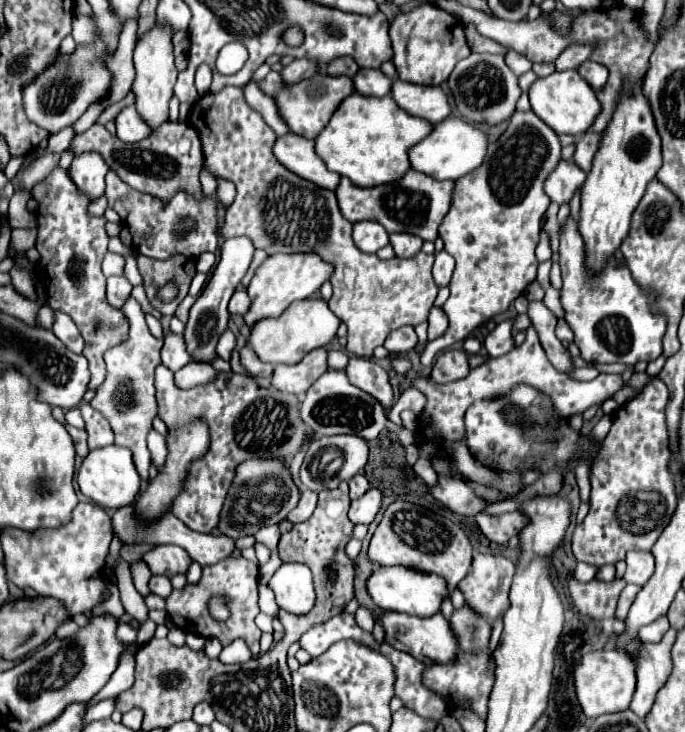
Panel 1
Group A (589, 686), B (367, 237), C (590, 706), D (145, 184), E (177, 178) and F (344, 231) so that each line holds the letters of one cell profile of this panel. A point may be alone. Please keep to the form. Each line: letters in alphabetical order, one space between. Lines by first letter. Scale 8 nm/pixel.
A C
B
D E
F

